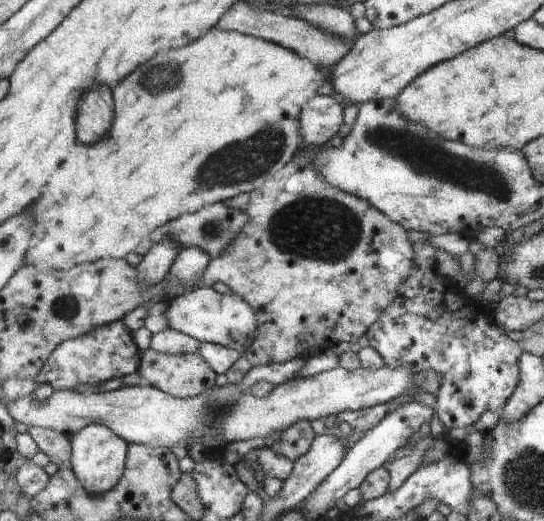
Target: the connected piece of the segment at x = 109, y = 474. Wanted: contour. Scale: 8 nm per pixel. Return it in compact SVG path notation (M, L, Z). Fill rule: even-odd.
M98 423L86 425L80 432L74 433L70 441L73 471L85 489L90 494L104 494L114 489L124 476L129 443L109 427Z

